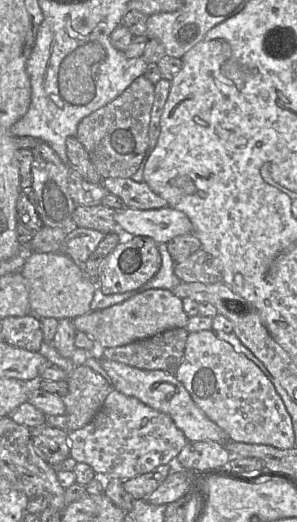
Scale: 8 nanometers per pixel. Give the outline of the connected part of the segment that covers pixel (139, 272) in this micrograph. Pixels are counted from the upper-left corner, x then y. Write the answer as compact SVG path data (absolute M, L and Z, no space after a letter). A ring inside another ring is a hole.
M123 235L123 240L109 253L101 265L99 287L106 295L136 290L152 279L161 265L162 258L158 243L151 237Z

